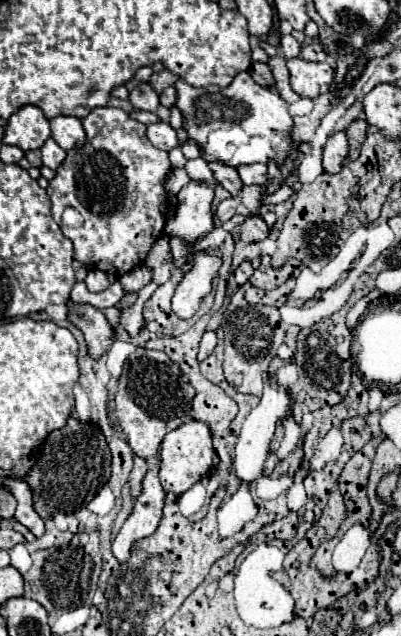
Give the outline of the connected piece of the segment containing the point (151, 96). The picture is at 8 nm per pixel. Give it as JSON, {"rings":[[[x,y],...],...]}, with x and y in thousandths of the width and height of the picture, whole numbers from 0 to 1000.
{"rings":[[[369,129],[344,132],[329,145],[324,145],[324,160],[344,170],[344,173],[369,173],[369,176],[389,176],[394,170],[394,148],[384,148],[379,135]]]}

